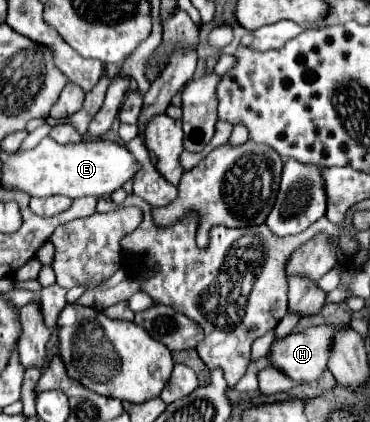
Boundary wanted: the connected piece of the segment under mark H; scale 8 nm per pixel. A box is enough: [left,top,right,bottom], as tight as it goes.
[266,323,342,383]

